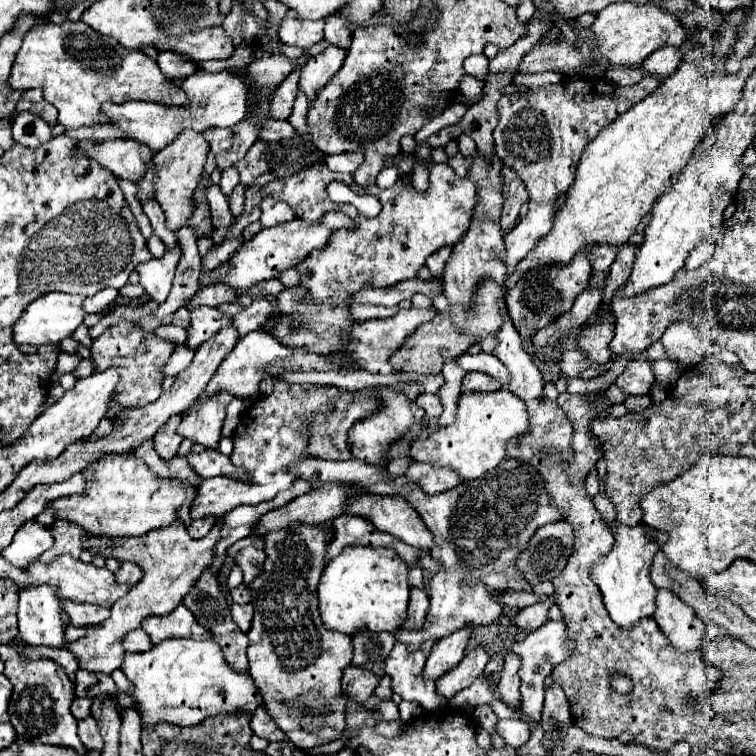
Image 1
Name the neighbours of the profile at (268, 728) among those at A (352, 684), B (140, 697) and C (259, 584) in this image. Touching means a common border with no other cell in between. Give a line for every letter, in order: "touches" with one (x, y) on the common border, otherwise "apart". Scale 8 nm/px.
A: apart
B: touches (257, 708)
C: touches (276, 723)

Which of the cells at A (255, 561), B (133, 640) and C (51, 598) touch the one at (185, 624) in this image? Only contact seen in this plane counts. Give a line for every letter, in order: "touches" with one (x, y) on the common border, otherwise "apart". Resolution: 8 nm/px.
A: apart
B: touches (146, 635)
C: apart

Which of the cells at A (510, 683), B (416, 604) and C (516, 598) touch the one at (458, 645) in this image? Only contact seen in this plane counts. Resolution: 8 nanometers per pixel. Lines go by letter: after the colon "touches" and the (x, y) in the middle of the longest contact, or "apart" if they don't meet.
A: apart
B: apart
C: apart

